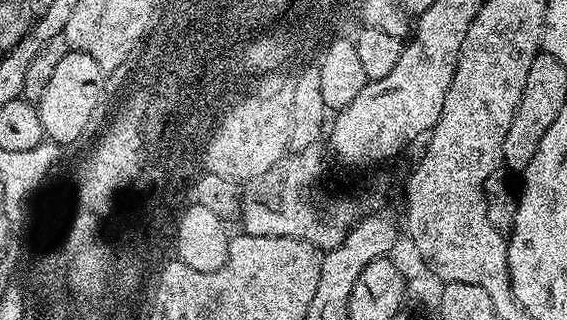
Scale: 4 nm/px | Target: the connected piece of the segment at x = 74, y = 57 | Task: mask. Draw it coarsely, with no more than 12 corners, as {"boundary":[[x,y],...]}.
{"boundary":[[92,55],[60,59],[36,102],[51,142],[86,133],[107,74]]}

